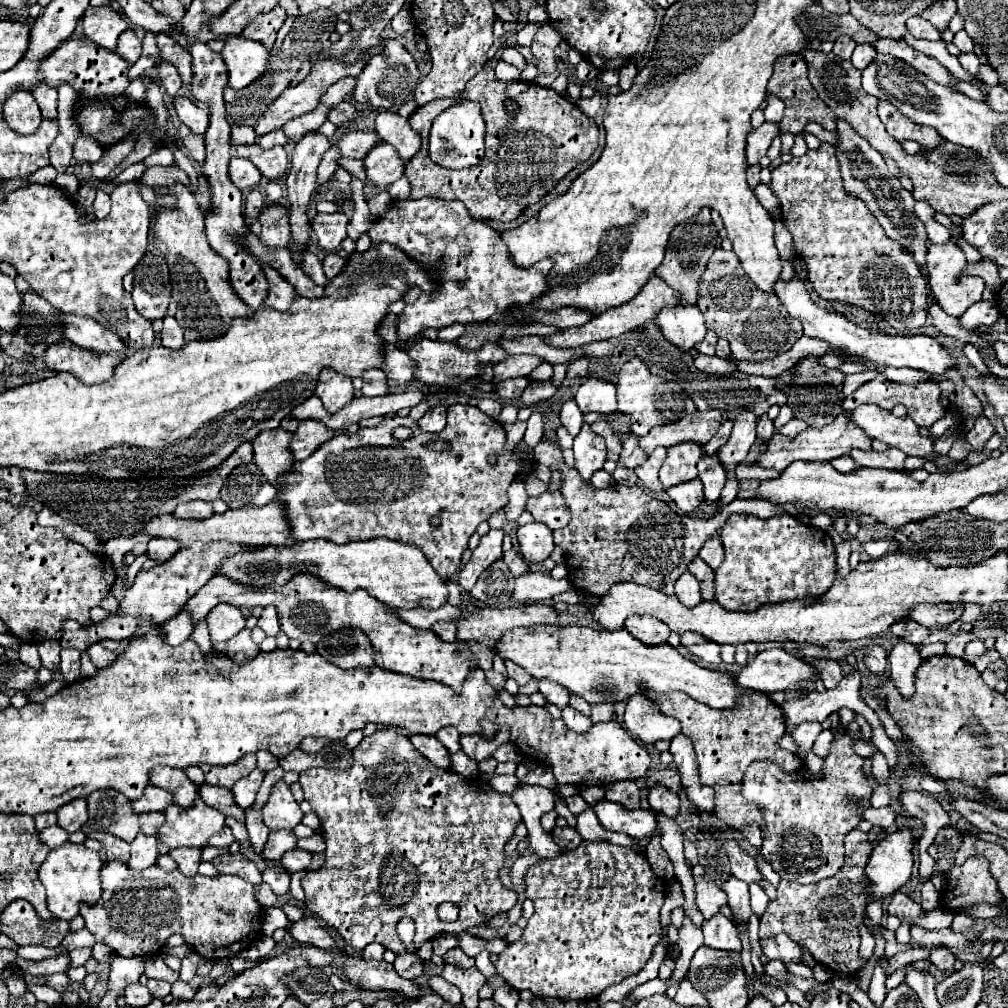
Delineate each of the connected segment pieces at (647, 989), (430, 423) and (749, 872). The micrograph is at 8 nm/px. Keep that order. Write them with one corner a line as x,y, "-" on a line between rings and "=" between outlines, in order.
656,978
656,980
650,980
650,982
638,986
626,1000
642,1000
642,998
652,996
652,994
666,994
666,990
668,990
668,982
=
438,404
438,406
432,406
420,420
420,430
424,432
440,432
444,426
446,426
446,406
=
736,840
724,842
724,850
726,850
728,860
730,860
732,876
736,876
738,880
744,880
748,884
762,880
762,874
760,874
756,862
746,852
742,852
742,848
738,846

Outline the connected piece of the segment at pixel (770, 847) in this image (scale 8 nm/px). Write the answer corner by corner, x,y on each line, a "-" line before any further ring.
862,734
858,736
836,736
828,756
824,756
822,764
822,776
814,776
808,768
802,768
798,772
786,774
776,764
768,760
752,762
744,774
742,780
742,794
748,802
756,802
764,810
762,820
762,848
760,856
778,872
778,874
790,874
792,880
800,884
814,884
824,878
834,876
842,864
844,864
844,836
854,830
864,818
864,810
870,808
872,798
872,786
868,784
868,778
862,770
864,758
860,758
852,746
856,740
862,740

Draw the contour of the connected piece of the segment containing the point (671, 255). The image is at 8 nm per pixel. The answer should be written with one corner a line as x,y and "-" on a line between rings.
702,208
694,218
682,222
672,230
664,262
656,268
656,276
660,276
668,286
680,292
682,306
698,302
698,284
716,246
718,246
718,230
710,218
710,208

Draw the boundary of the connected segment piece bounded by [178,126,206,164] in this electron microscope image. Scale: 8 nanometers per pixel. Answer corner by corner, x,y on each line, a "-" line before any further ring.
180,126
180,142
182,146
188,150
190,158
196,160
198,164
204,162
206,158
206,144
204,144
204,134
194,134
192,130
188,130
186,126

